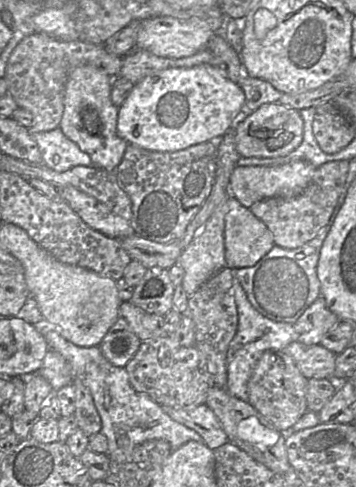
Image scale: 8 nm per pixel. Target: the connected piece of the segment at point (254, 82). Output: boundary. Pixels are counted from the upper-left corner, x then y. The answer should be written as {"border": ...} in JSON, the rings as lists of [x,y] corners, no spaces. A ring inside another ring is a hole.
{"border":[[[243,64],[237,84],[244,91],[245,106],[251,111],[255,111],[265,103],[277,103],[283,95],[282,92],[275,89],[269,82],[248,76]]]}

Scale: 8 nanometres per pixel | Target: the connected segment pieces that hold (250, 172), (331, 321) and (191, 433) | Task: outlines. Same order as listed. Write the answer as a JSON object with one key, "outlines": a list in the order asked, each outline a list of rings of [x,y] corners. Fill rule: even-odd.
{"outlines":[[[[296,160],[280,166],[238,166],[233,170],[230,177],[230,193],[243,206],[249,208],[254,203],[273,197],[293,197],[300,194],[310,183],[316,167],[304,160]]],[[[320,295],[293,324],[296,341],[309,346],[318,345],[339,321],[340,318],[329,310]]],[[[45,320],[37,323],[35,327],[44,336],[49,348],[42,367],[35,374],[42,376],[50,383],[53,393],[64,386],[72,385],[75,378],[82,380],[90,390],[101,417],[100,432],[107,437],[108,454],[119,447],[134,449],[135,446],[154,439],[168,441],[172,452],[189,441],[204,443],[203,438],[196,431],[171,419],[164,408],[147,394],[137,392],[130,384],[127,370],[112,365],[103,356],[99,346],[77,346],[63,338],[55,327]]]]}

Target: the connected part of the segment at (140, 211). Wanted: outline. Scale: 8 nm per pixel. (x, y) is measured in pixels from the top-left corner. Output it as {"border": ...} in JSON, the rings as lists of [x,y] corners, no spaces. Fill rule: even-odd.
{"border":[[[213,142],[196,144],[176,152],[149,151],[128,144],[122,161],[112,173],[131,200],[134,235],[158,243],[180,241],[211,192],[216,168],[217,149]]]}

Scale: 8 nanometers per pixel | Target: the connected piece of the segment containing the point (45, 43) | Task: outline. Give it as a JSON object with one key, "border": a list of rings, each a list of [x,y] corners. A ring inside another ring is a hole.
{"border":[[[33,33],[23,38],[12,52],[5,79],[8,92],[19,108],[32,114],[30,133],[47,132],[60,127],[64,111],[65,86],[70,72],[82,65],[92,65],[109,76],[117,77],[124,57],[108,52],[104,45],[81,40],[61,40],[44,33]]]}

